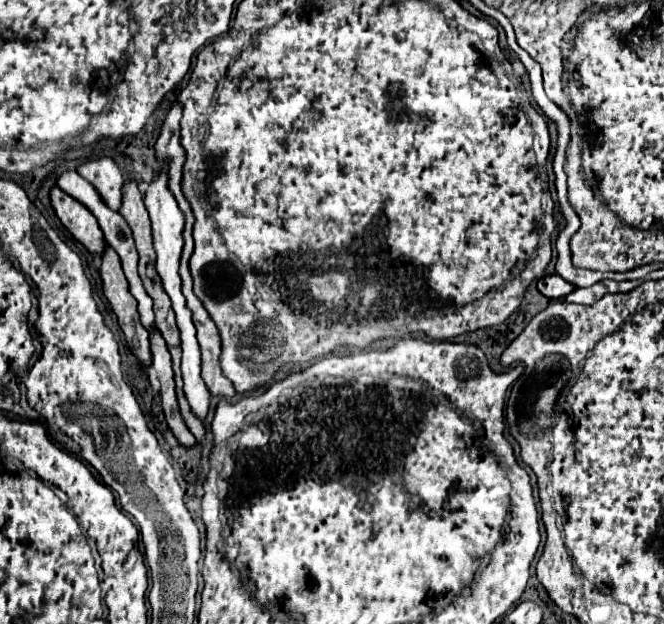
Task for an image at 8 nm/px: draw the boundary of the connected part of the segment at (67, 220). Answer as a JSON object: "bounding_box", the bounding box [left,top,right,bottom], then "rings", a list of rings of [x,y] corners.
{"bounding_box":[50,185,104,253],"rings":[[[56,185],[50,191],[50,203],[52,203],[58,219],[74,235],[74,239],[78,239],[90,253],[102,253],[102,249],[104,249],[102,231],[100,231],[94,215],[90,215],[90,211],[86,211],[86,207],[82,207],[82,203],[76,203],[74,197],[66,195]]]}

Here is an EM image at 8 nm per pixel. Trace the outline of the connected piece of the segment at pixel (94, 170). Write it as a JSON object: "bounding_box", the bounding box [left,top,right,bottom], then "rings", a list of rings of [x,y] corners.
{"bounding_box":[78,157,124,209],"rings":[[[96,157],[78,165],[78,173],[88,179],[98,193],[102,193],[104,203],[112,209],[120,209],[122,201],[122,183],[124,177],[112,157]]]}

